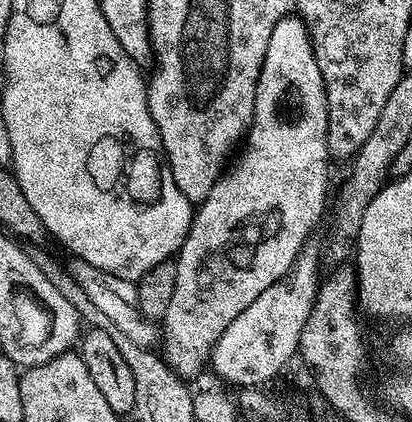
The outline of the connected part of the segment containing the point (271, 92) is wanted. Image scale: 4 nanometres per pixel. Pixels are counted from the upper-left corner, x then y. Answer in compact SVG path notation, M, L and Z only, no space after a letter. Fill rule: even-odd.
M300 16L282 17L281 20L273 24L273 28L269 31L269 40L265 43L265 62L261 65L261 74L257 76L257 96L253 98L253 123L249 126L248 134L244 138L243 148L240 150L240 153L242 152L241 158L234 163L233 170L231 170L231 165L228 171L222 172L221 178L215 183L215 187L211 187L207 199L196 206L187 239L181 244L181 248L175 257L177 267L175 289L163 316L163 345L165 341L163 358L180 378L192 379L201 374L210 360L213 346L216 345L219 335L223 335L223 331L227 331L231 319L235 319L235 315L247 311L247 307L251 307L251 303L255 303L255 299L259 299L259 295L263 291L267 291L267 287L271 287L276 281L282 280L296 261L301 246L310 240L309 232L312 231L313 224L320 219L321 212L325 209L325 192L329 189L331 158L329 144L325 138L328 126L329 112L327 111L327 99L325 98L325 80L317 66L317 57L313 53L313 43L309 40L309 30L305 28L305 22L301 20Z

